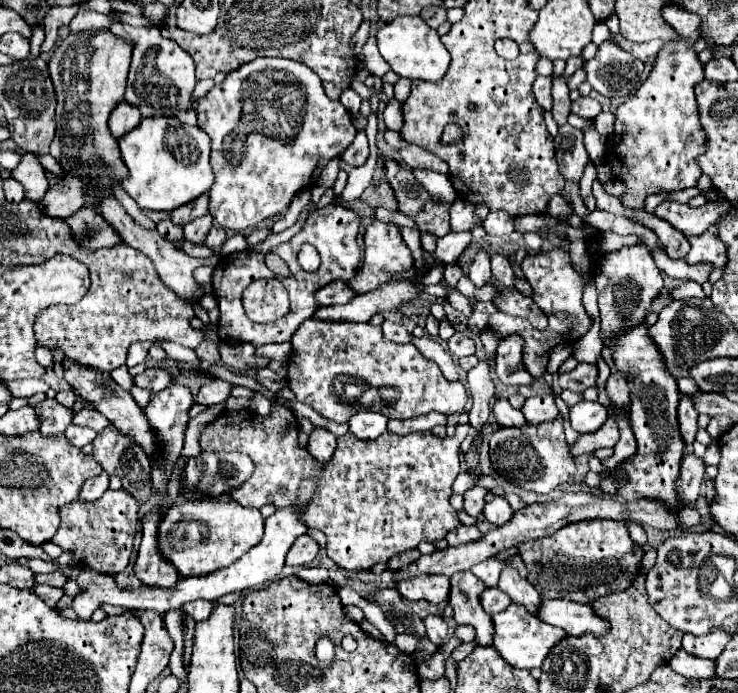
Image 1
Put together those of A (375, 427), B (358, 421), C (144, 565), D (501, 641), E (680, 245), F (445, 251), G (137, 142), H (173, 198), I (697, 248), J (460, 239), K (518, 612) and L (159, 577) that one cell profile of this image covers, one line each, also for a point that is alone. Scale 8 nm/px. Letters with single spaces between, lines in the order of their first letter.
A B
C L
D K
E
F J
G H
I

